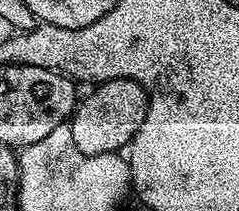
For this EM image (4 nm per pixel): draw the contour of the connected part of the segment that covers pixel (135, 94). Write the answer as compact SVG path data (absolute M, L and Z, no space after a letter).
M108 79L99 82L94 89L91 95L81 96L68 120L76 147L85 155L118 153L129 148L140 125L144 125L144 117L150 104L146 90L131 79Z

